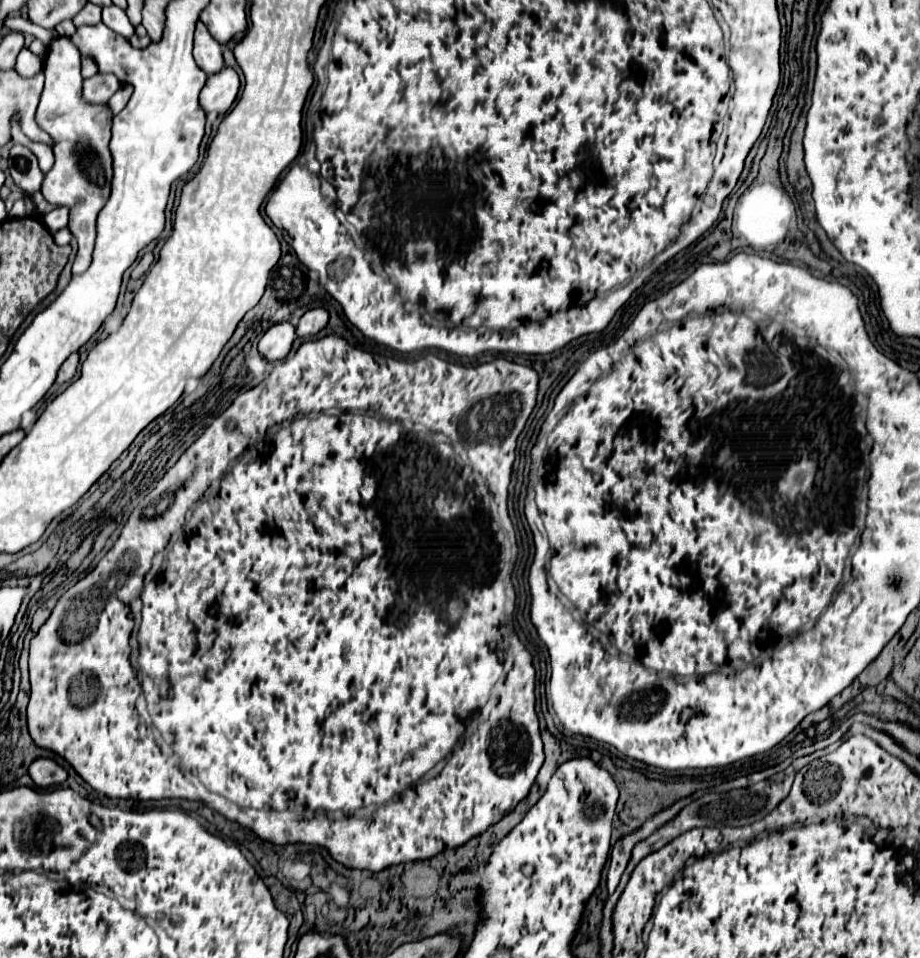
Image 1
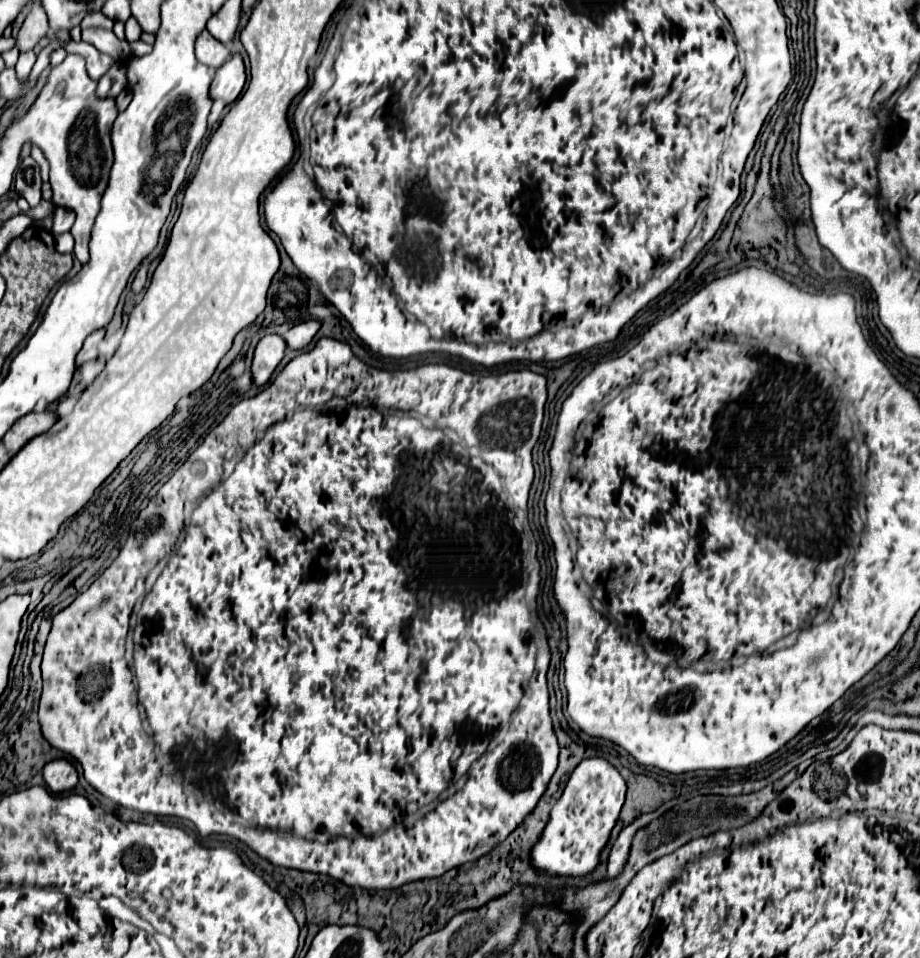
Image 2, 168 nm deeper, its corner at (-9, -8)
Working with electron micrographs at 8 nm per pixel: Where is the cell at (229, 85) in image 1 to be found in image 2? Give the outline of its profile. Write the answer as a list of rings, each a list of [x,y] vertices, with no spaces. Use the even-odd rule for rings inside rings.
[[[236,54],[222,68],[216,70],[214,82],[210,86],[210,98],[222,100],[224,104],[232,104],[242,94],[244,84],[246,84],[244,62],[242,62],[240,54]]]

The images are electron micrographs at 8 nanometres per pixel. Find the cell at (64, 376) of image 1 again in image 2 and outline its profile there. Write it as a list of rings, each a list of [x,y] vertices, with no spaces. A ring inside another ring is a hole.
[[[98,330],[96,334],[92,334],[92,336],[84,342],[82,350],[80,350],[78,356],[76,356],[76,368],[80,368],[84,362],[94,362],[94,360],[98,358],[98,344],[102,342],[102,338],[104,338],[104,330]]]

